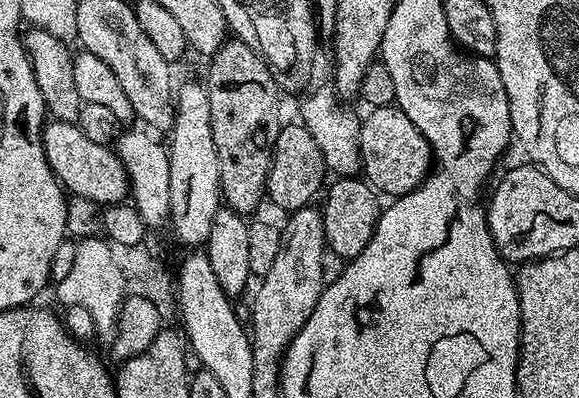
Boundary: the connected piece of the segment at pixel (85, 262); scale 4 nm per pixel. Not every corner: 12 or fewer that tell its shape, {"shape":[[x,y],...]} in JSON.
{"shape":[[102,236],[77,241],[57,297],[91,315],[98,334],[117,333],[127,298]]}

